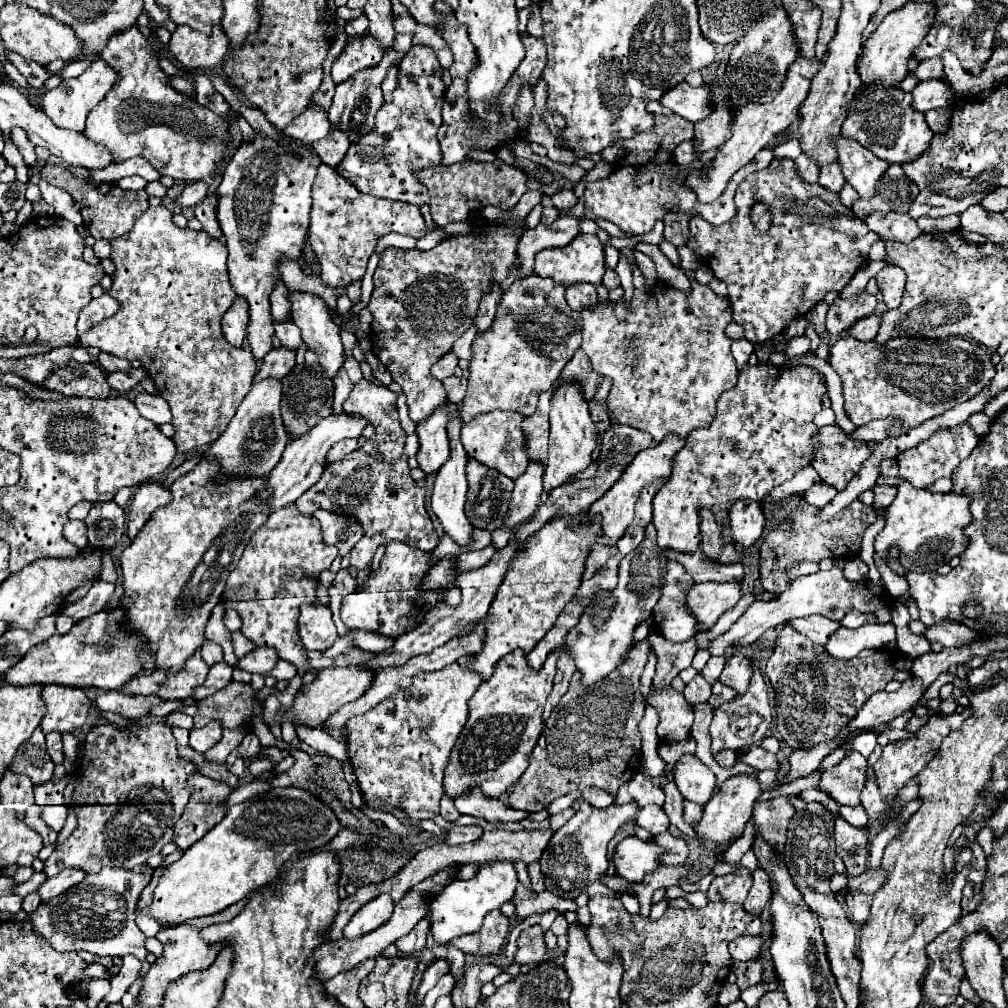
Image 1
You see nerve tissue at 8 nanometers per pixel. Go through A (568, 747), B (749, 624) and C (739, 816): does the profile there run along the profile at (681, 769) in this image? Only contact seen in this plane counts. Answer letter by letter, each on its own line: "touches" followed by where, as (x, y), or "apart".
A: apart
B: apart
C: touches (710, 797)

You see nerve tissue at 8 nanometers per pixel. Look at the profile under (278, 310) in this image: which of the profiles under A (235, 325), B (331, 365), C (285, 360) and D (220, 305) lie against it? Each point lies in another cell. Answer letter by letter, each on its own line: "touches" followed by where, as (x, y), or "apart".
A: apart
B: touches (289, 305)
C: apart
D: apart

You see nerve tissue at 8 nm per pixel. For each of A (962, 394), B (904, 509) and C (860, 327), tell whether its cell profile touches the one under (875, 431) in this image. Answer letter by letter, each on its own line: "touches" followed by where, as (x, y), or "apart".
A: touches (876, 419)
B: apart
C: apart

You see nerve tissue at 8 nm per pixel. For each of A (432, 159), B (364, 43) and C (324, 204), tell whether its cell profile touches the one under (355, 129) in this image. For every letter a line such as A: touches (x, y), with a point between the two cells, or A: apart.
A: touches (375, 116)
B: touches (363, 69)
C: apart

